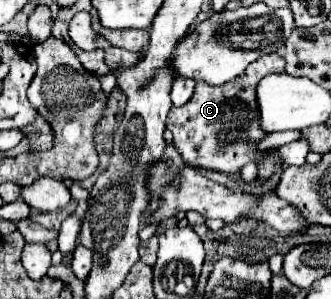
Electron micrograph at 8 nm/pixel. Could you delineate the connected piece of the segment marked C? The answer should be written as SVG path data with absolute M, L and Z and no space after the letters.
M264 54L258 62L252 62L244 74L234 78L234 82L226 82L222 86L198 82L192 98L182 108L172 108L168 114L168 128L174 134L172 142L182 160L190 166L222 172L228 176L238 174L244 164L256 160L258 180L270 180L282 168L282 160L276 152L258 150L264 130L260 126L256 88L266 74L282 74L284 64L286 62L280 54Z

